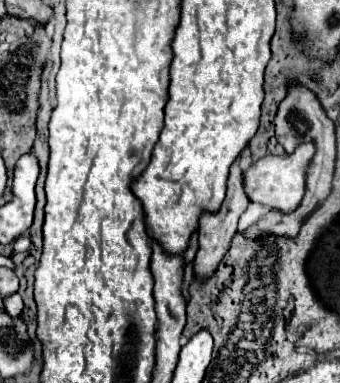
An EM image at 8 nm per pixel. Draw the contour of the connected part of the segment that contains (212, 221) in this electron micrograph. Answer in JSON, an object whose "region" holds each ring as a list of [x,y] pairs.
{"region":[[[240,158],[234,162],[232,170],[230,170],[230,178],[228,178],[228,192],[226,192],[226,198],[222,202],[222,208],[216,212],[216,214],[206,214],[202,216],[200,220],[200,230],[198,230],[198,252],[194,256],[194,274],[198,276],[198,280],[208,280],[220,260],[224,258],[224,254],[228,252],[230,248],[230,242],[236,234],[236,228],[238,228],[238,218],[242,216],[242,212],[246,210],[248,206],[248,196],[242,188],[242,170],[240,170]]]}

